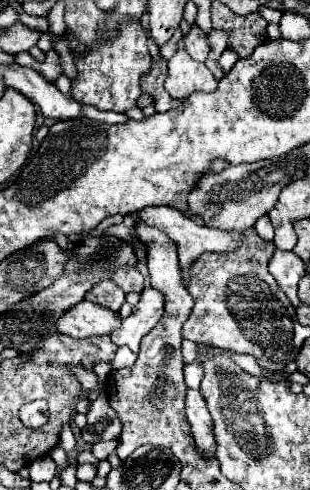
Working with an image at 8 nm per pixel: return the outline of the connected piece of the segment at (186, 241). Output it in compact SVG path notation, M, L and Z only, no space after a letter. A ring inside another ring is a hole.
M145 207L141 211L137 211L139 219L145 221L147 225L151 227L157 227L161 229L175 245L177 245L177 251L179 251L179 265L181 265L181 271L183 271L183 279L189 281L191 277L191 263L193 259L197 259L201 253L205 251L217 251L217 253L225 253L225 251L233 251L237 249L237 245L241 245L241 233L237 231L231 231L231 233L225 233L225 231L219 231L219 229L211 229L211 227L201 227L197 225L195 221L183 217L177 209L173 207Z

